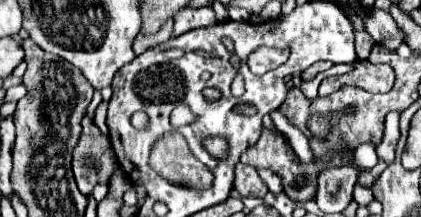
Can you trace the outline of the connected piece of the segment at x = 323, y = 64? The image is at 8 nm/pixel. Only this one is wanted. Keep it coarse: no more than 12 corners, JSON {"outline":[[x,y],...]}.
{"outline":[[330,61],[313,63],[301,73],[301,79],[313,79],[317,73],[329,69]]}

